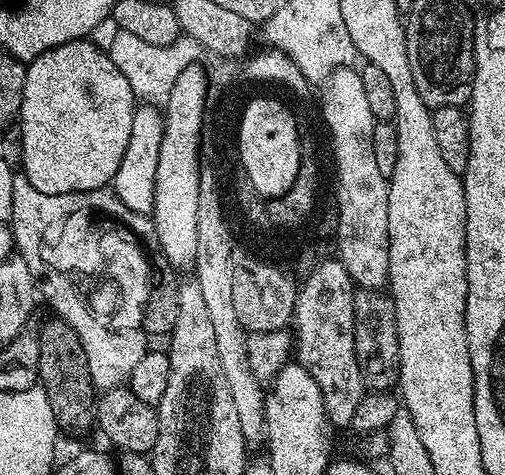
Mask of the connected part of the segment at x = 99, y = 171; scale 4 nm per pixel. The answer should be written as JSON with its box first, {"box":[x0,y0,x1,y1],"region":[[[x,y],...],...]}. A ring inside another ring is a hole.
{"box":[19,39,135,194],"region":[[[92,39],[72,40],[66,44],[55,46],[43,54],[39,54],[34,60],[28,61],[25,69],[25,85],[23,86],[23,106],[19,117],[19,127],[23,134],[23,162],[21,168],[23,175],[39,190],[39,194],[71,194],[72,192],[90,192],[96,188],[106,187],[113,180],[116,171],[119,170],[119,162],[123,159],[123,152],[127,149],[127,140],[131,135],[131,122],[135,109],[135,97],[131,90],[131,82],[119,74],[115,62],[103,49],[93,45]]]}

